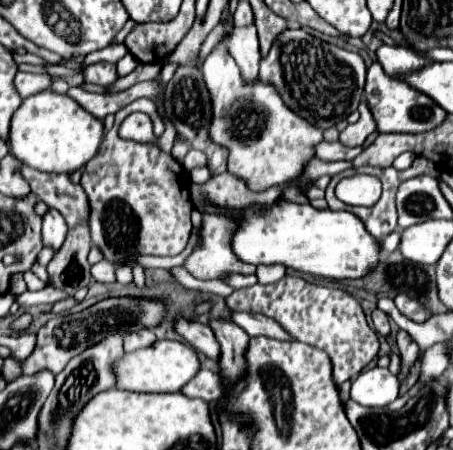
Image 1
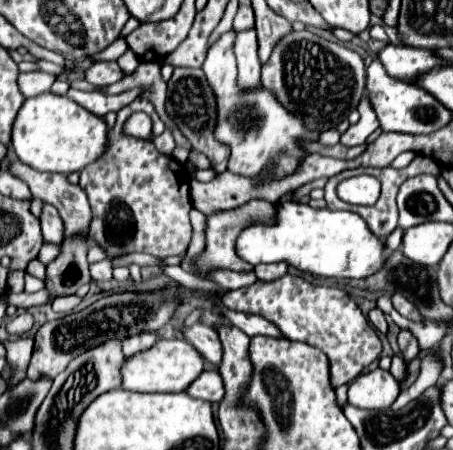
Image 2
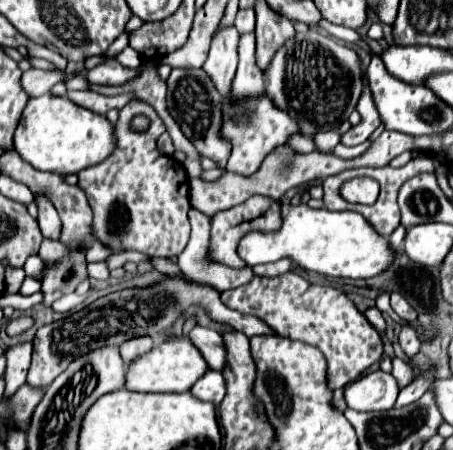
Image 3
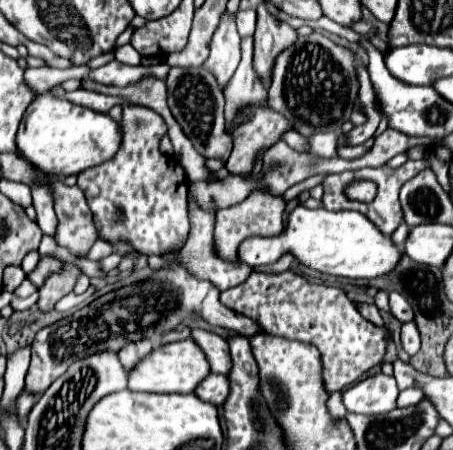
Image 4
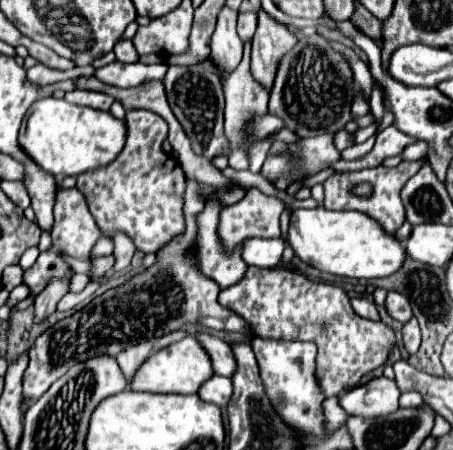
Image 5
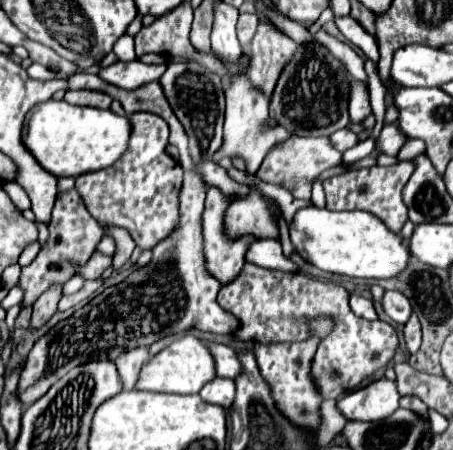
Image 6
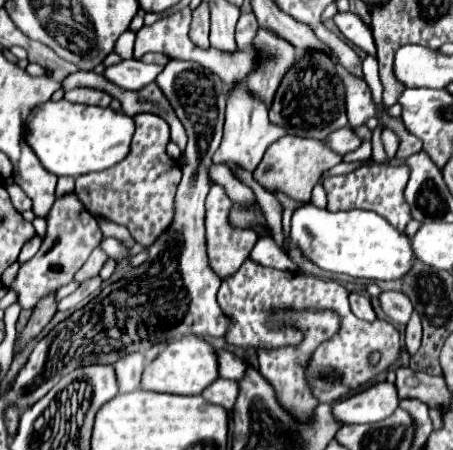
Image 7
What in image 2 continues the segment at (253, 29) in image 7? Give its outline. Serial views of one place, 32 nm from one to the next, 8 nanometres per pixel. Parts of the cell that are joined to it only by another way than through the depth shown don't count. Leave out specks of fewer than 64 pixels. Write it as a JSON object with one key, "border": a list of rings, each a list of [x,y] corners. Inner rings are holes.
{"border":[[[240,6],[238,14],[234,18],[234,28],[238,32],[242,30],[252,30],[254,28],[254,10],[250,6]]]}

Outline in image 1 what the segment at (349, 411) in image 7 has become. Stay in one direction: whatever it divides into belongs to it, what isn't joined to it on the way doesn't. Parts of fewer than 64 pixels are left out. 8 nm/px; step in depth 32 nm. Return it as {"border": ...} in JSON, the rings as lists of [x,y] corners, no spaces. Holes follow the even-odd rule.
{"border":[[[372,368],[362,372],[350,388],[350,400],[368,408],[386,408],[398,398],[400,382],[388,368]]]}

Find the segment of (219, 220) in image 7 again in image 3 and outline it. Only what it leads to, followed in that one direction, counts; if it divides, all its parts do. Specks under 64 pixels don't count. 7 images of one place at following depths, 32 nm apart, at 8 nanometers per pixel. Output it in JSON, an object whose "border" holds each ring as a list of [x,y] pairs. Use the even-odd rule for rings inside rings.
{"border":[[[192,208],[188,216],[190,216],[192,232],[190,232],[190,240],[188,240],[186,248],[178,256],[178,266],[182,268],[182,272],[196,282],[212,284],[220,292],[246,284],[254,276],[250,266],[248,268],[246,266],[230,268],[230,266],[214,262],[210,258],[208,240],[210,240],[212,216],[198,212],[196,208]]]}

